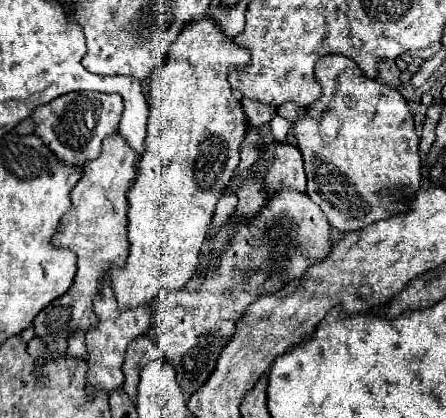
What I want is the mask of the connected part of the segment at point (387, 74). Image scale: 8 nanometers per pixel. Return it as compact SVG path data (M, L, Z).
M382 61L378 65L378 77L380 77L382 83L390 85L392 89L400 87L400 69L396 67L394 61Z

